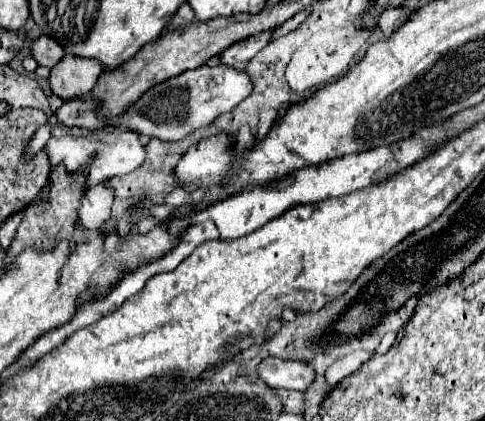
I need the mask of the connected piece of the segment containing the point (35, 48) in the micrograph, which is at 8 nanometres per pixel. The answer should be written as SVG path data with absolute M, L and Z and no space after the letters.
M40 36L32 44L32 56L36 58L36 62L40 66L46 66L46 68L56 66L56 62L60 62L64 58L64 54L66 54L64 48L56 40L52 40L48 36Z

